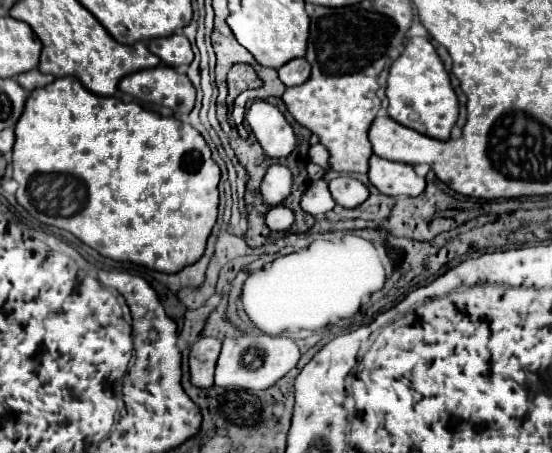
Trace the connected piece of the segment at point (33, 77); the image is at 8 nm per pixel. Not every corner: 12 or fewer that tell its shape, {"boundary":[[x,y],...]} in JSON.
{"boundary":[[39,69],[17,75],[19,85],[27,91],[49,85],[53,75]]}

